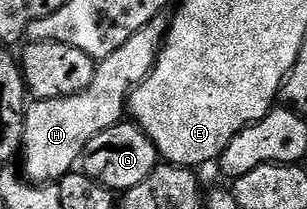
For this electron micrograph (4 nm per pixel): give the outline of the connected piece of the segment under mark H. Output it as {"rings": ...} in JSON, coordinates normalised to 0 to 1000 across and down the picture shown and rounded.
{"rings":[[[550,77],[495,91],[495,110],[482,110],[482,129],[456,129],[456,148],[443,148],[443,167],[430,167],[430,187],[417,187],[391,244],[365,244],[352,282],[316,297],[319,335],[300,378],[300,416],[261,435],[261,455],[101,478],[88,498],[65,737],[65,809],[85,866],[121,890],[186,876],[264,775],[274,703],[287,703],[287,684],[300,684],[326,627],[352,627],[352,608],[401,574],[430,431],[495,340],[550,144]]]}

